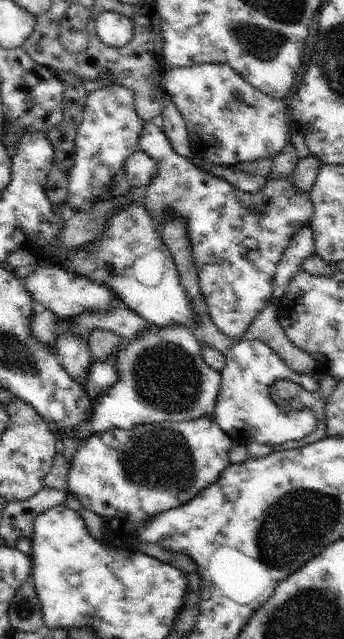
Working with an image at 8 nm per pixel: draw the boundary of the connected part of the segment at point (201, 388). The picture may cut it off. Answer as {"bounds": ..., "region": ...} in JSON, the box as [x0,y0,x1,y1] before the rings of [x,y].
{"bounds":[89,324,222,433],"region":[[[172,324],[168,328],[151,325],[148,330],[140,332],[136,340],[128,341],[126,348],[120,347],[115,352],[118,382],[106,388],[106,392],[97,399],[89,420],[94,433],[106,432],[110,428],[130,429],[148,423],[184,422],[213,416],[222,388],[222,374],[205,362],[202,347],[196,331],[182,324]]]}

